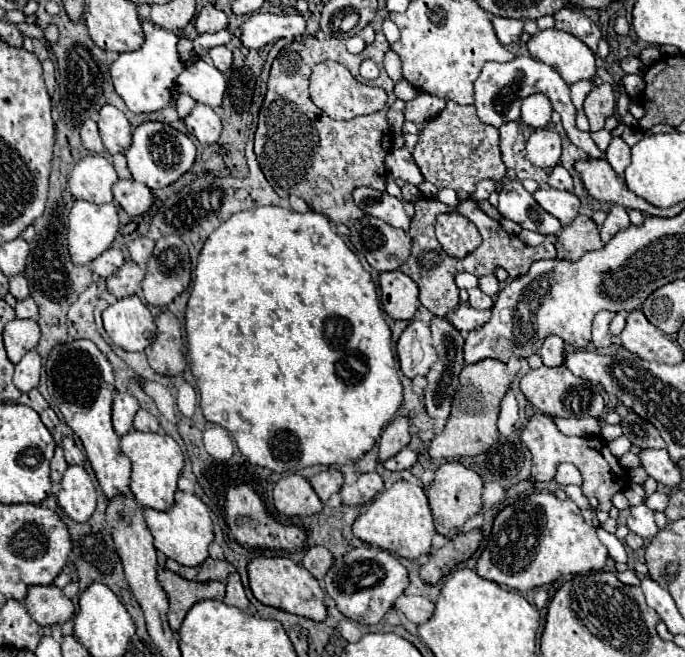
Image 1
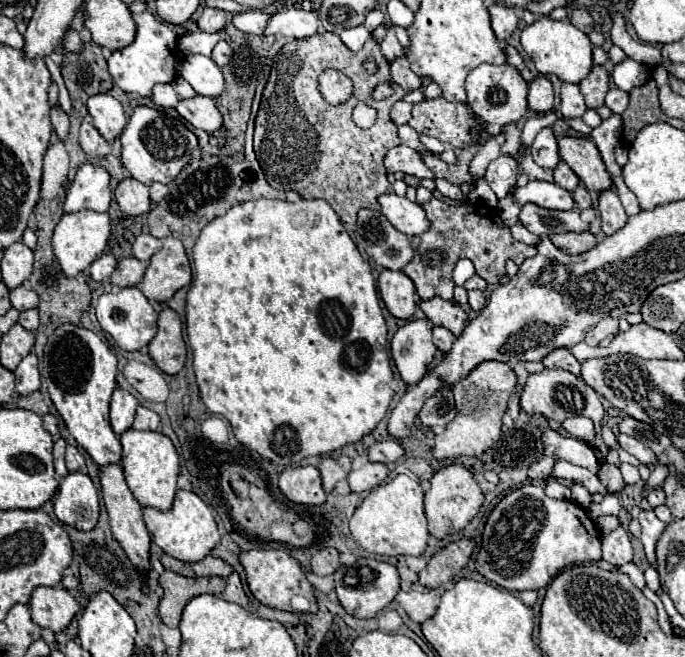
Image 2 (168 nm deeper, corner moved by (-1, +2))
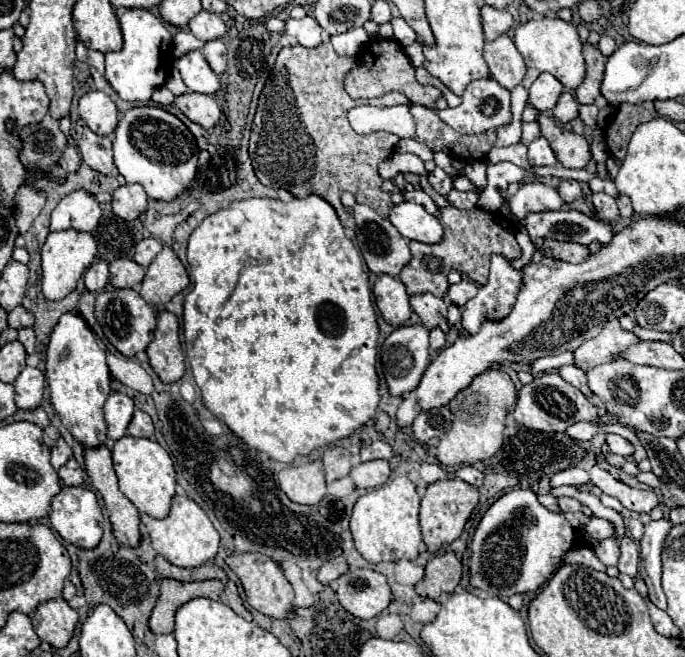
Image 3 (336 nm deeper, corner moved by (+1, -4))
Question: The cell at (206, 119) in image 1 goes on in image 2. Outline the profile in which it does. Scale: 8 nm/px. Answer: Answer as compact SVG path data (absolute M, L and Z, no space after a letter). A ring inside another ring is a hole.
M196 94L194 98L188 100L180 100L176 106L178 114L182 118L186 118L192 126L206 130L208 134L216 132L222 126L222 114L216 108L214 100L208 96L200 96Z

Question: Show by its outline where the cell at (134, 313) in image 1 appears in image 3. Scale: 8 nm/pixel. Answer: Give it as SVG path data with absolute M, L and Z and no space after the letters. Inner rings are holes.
M132 288L108 290L108 292L102 292L100 296L96 296L96 320L102 326L102 332L110 340L110 344L128 358L132 358L140 350L146 350L146 346L150 344L150 340L154 336L154 328L156 328L154 310Z

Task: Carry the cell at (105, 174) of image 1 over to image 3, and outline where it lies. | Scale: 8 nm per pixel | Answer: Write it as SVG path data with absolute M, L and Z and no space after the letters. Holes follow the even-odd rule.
M80 188L64 196L60 204L54 208L50 230L54 232L54 230L64 230L64 228L76 228L76 230L90 232L98 226L100 216L102 216L102 210L94 194Z

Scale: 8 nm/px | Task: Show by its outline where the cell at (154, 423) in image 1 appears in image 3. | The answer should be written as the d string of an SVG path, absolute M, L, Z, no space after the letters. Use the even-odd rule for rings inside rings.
M136 410L134 412L134 418L128 426L128 434L130 436L138 436L138 438L154 438L154 424L152 424L152 418L142 412L142 410Z

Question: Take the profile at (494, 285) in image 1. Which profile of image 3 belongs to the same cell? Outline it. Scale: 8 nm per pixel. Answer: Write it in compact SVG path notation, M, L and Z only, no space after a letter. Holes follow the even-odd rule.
M462 278L458 284L450 286L446 298L456 306L464 306L472 296L476 296L476 292L478 292L478 284L472 282L470 278Z

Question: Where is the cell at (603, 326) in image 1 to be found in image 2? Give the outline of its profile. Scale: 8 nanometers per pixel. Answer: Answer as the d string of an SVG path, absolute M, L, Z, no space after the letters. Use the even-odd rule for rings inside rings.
M604 318L602 322L598 322L588 334L586 334L586 338L584 338L584 342L588 344L588 346L598 346L604 338L608 338L608 336L612 336L612 334L618 334L620 330L618 330L618 320L616 318Z

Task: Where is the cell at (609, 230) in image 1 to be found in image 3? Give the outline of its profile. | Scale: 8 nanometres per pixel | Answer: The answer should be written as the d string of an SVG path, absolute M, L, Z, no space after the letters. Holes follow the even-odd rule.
M594 194L592 196L592 204L594 204L594 212L600 220L604 222L616 222L620 220L620 212L616 206L616 200L608 194Z

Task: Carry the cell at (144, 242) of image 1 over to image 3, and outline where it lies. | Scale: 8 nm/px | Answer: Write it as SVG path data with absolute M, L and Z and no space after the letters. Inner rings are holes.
M144 238L144 240L140 240L138 244L136 244L136 254L134 254L134 262L138 262L140 266L148 266L154 258L156 258L156 254L162 250L162 242L160 240L156 240L156 238Z

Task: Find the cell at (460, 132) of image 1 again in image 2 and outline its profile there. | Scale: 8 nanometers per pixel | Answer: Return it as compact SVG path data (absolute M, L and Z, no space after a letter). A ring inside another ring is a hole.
M462 150L458 154L456 164L446 164L436 154L424 154L422 158L424 158L426 166L436 174L436 178L444 178L444 180L448 180L450 184L456 184L456 186L460 186L462 182L472 184L472 176L468 174L468 164L472 160L472 154L468 150Z

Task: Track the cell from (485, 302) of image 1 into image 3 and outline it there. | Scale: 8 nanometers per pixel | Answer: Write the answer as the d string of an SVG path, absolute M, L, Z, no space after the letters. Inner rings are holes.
M494 254L490 264L490 276L484 286L478 288L478 294L468 300L462 308L462 326L466 332L474 334L480 330L484 320L498 320L506 316L516 302L516 292L520 288L522 272L510 266L510 260ZM508 268L508 270L500 270ZM508 274L508 276L504 276ZM512 280L512 286L510 286Z

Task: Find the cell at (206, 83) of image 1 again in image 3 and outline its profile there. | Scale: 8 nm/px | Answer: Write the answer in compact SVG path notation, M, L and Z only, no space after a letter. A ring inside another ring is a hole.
M190 52L182 58L176 60L176 68L182 74L184 84L188 86L190 92L198 92L198 94L210 94L214 96L220 88L220 76L212 72L212 68L208 66L206 58L202 56L202 52Z

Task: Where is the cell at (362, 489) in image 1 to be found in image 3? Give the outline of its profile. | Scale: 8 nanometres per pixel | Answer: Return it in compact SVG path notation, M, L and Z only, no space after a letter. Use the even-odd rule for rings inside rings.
M372 460L372 462L362 462L360 466L352 468L350 478L356 488L376 488L388 482L390 476L390 466L386 460Z

